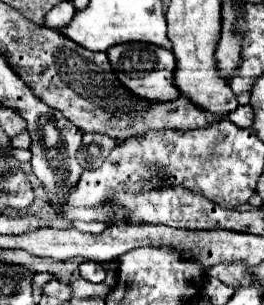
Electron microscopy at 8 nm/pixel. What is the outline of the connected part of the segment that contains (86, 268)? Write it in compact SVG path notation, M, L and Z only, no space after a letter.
M86 261L80 265L80 275L82 279L90 281L90 283L104 283L106 279L106 271L100 263L92 263L92 261Z

